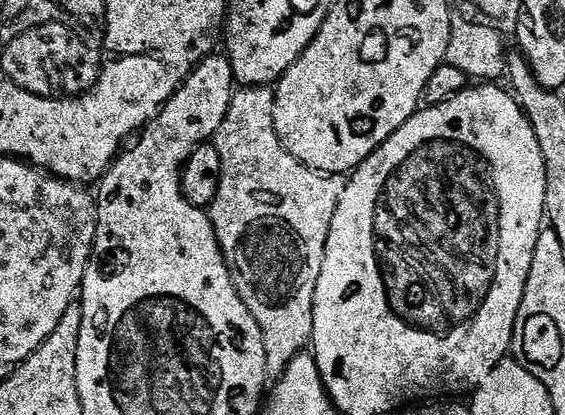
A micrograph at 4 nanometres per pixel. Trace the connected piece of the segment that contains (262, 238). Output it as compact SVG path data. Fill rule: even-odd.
M246 86L233 93L226 120L214 139L221 172L220 186L210 210L224 261L235 275L246 308L260 325L269 371L279 376L312 341L312 301L342 182L339 177L311 170L290 156L274 128L275 107L276 91L272 86Z

